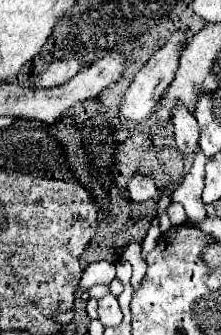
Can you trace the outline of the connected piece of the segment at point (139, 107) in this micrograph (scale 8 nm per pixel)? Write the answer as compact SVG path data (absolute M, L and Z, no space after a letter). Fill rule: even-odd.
M175 30L171 34L171 38L165 42L163 48L159 48L151 58L149 62L139 70L139 74L135 76L135 80L131 82L129 90L125 92L123 96L123 104L121 104L121 110L119 114L129 122L129 124L137 124L137 122L143 122L149 114L151 114L151 108L157 106L159 98L161 98L161 92L167 90L167 84L171 84L177 68L179 68L179 52L183 50L187 42L187 34L185 30Z

